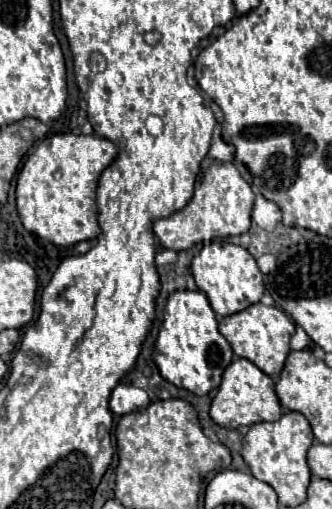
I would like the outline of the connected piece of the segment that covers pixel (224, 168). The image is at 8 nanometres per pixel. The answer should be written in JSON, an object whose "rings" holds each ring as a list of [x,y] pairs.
{"rings":[[[206,161],[204,177],[200,177],[192,201],[178,213],[158,219],[154,233],[166,249],[184,251],[200,241],[212,241],[228,235],[242,235],[250,229],[250,211],[254,205],[254,191],[250,183],[240,175],[234,163],[212,163]]]}

